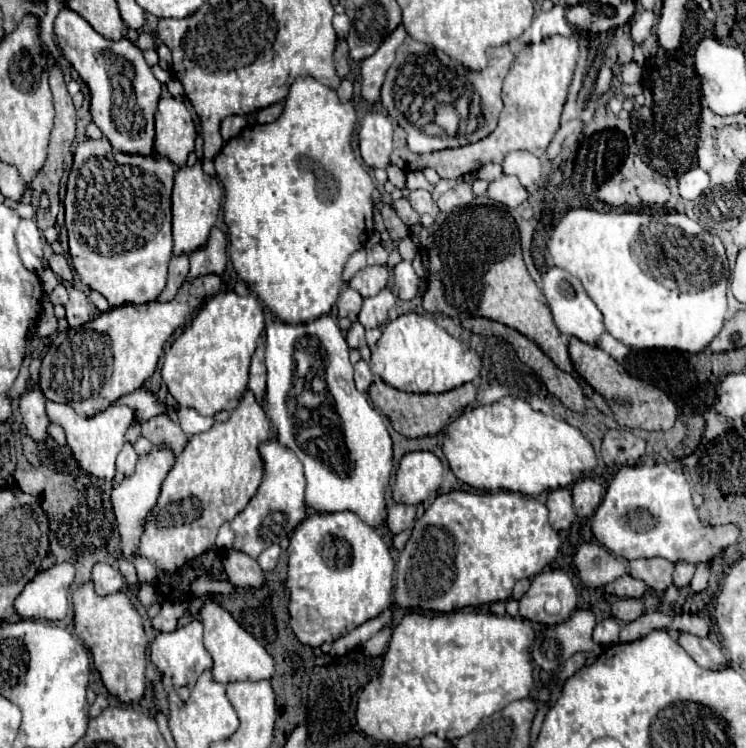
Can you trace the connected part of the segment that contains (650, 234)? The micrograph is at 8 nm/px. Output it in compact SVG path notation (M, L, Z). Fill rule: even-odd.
M571 209L557 223L557 227L555 227L555 231L549 239L549 253L553 257L555 267L561 267L561 269L569 271L573 277L577 277L581 281L587 295L593 299L597 309L603 313L605 329L615 339L625 343L627 347L633 347L633 349L657 349L657 347L661 347L661 349L679 349L679 351L687 351L687 353L699 353L713 341L713 337L721 331L721 327L725 323L725 315L727 315L727 297L725 297L725 293L727 293L727 281L729 281L729 265L727 265L723 243L717 235L711 235L699 223L691 221L687 215L681 215L681 213L647 215L647 213L641 211L599 213L599 211L593 211L593 209Z

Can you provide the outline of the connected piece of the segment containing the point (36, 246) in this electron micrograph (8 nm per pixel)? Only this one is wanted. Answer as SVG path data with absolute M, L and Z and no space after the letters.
M23 219L19 223L19 229L15 233L17 245L19 245L19 255L23 265L41 275L45 271L45 263L43 263L43 241L41 241L41 229L37 227L37 223L33 219Z

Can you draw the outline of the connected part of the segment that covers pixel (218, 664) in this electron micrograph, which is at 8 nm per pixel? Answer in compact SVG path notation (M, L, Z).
M209 599L199 613L199 619L205 627L205 649L213 657L213 667L211 667L213 681L231 683L231 681L261 681L273 677L275 665L271 655L265 651L263 645L257 643L253 635L241 629L241 625L231 617L229 611L225 611L221 605Z

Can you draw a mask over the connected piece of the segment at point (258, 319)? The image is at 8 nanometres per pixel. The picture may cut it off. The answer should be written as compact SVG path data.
M223 291L207 301L165 353L161 375L175 401L181 407L195 409L199 415L233 411L247 391L251 355L263 327L263 309L255 295L241 297L233 291Z

